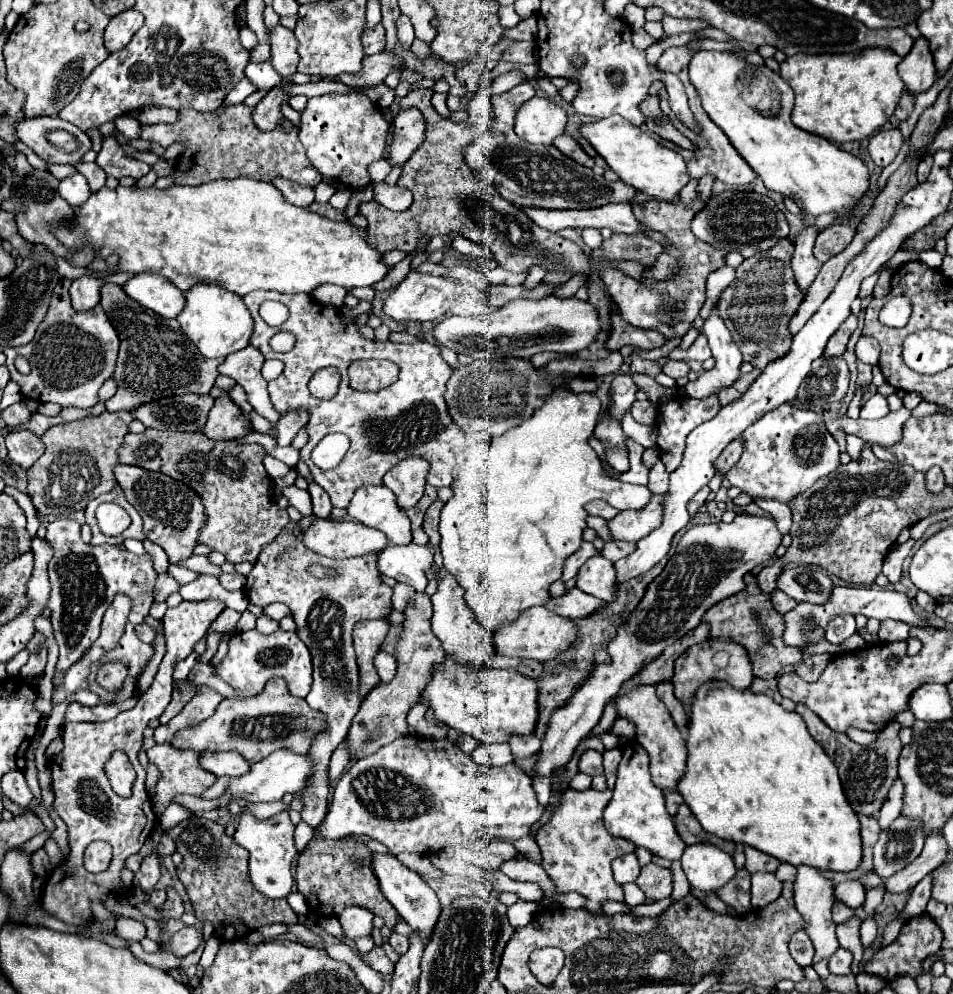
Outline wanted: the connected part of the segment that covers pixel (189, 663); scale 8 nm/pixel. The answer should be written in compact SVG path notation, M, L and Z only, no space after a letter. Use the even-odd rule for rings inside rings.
M192 653L192 655L188 655L188 659L182 659L180 663L176 663L174 673L172 673L174 681L184 681L184 679L188 677L190 669L192 669L196 663L198 663L198 655L196 655L196 653Z

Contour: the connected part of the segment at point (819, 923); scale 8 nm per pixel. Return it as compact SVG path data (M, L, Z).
M802 865L802 867L798 867L798 875L794 881L794 901L796 901L796 909L800 911L800 915L806 923L806 933L814 945L814 963L820 963L822 959L830 959L836 953L836 949L840 947L836 933L834 933L836 923L832 921L832 915L830 915L830 909L834 903L832 883L828 879L824 879L820 871Z

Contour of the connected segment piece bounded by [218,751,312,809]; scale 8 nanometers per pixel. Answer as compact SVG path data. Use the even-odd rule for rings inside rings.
M276 751L276 753L268 755L266 759L254 763L250 773L230 779L230 785L226 787L222 801L218 803L218 809L226 809L234 799L244 799L250 803L280 801L286 793L298 793L306 785L310 775L312 775L312 763L306 755L296 755L292 751Z

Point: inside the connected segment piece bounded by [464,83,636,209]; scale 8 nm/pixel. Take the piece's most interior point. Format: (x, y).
(537, 175)

